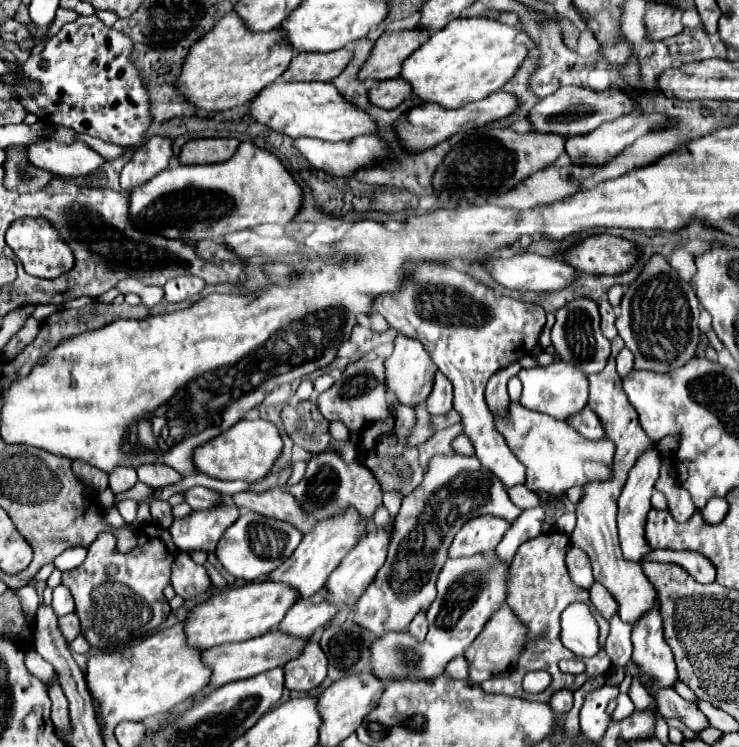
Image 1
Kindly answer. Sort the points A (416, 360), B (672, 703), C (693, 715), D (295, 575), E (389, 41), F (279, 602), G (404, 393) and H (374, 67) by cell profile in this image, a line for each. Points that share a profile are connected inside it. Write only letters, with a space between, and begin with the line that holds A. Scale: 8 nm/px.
A G
B C
D
E H
F

